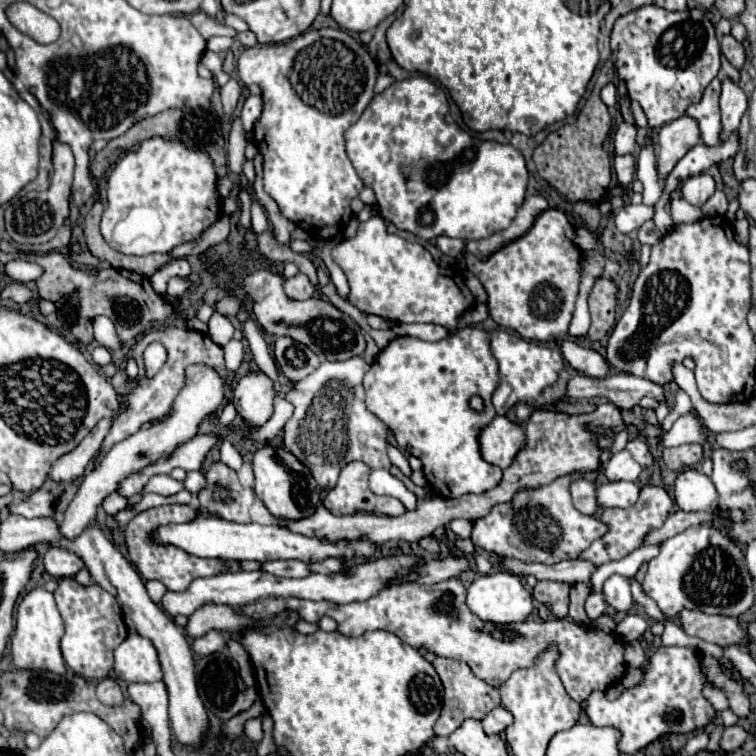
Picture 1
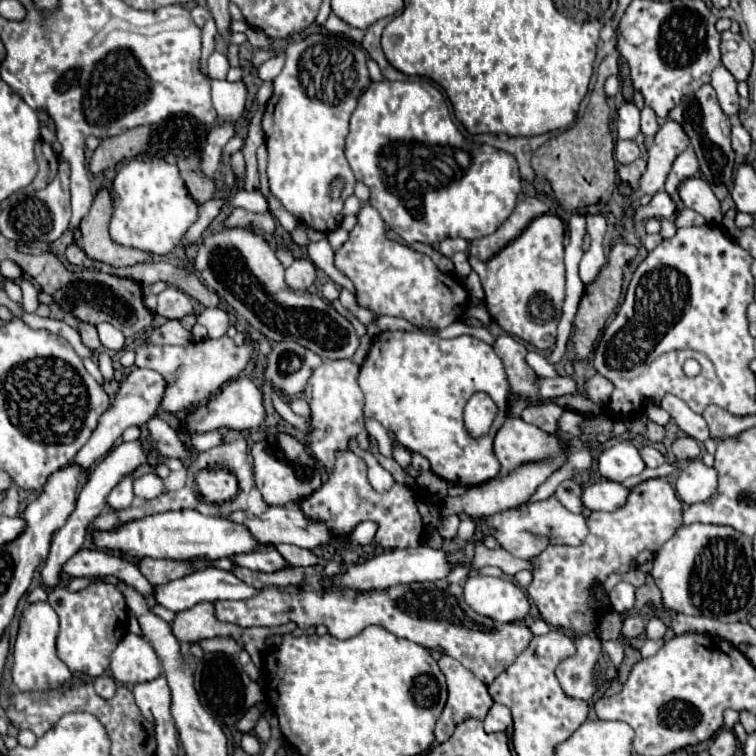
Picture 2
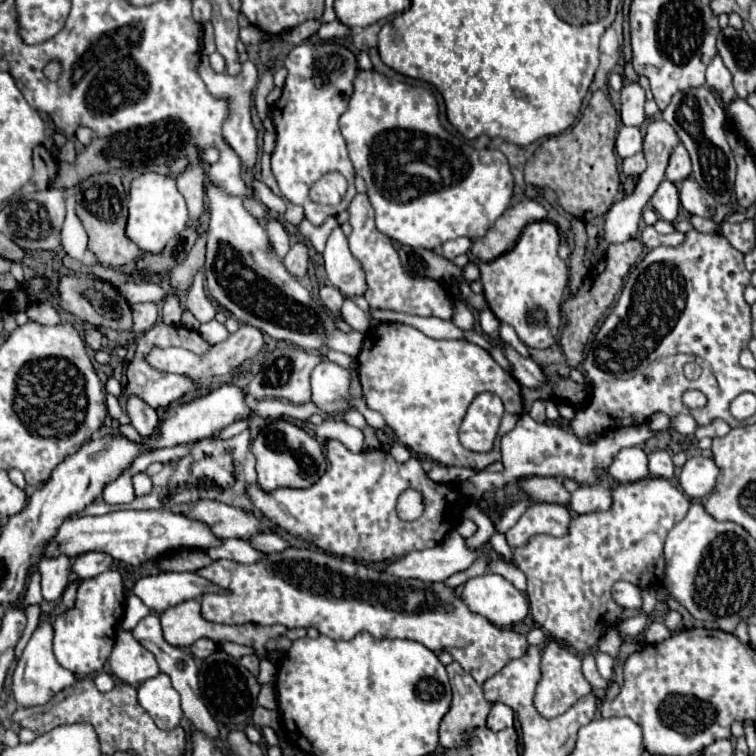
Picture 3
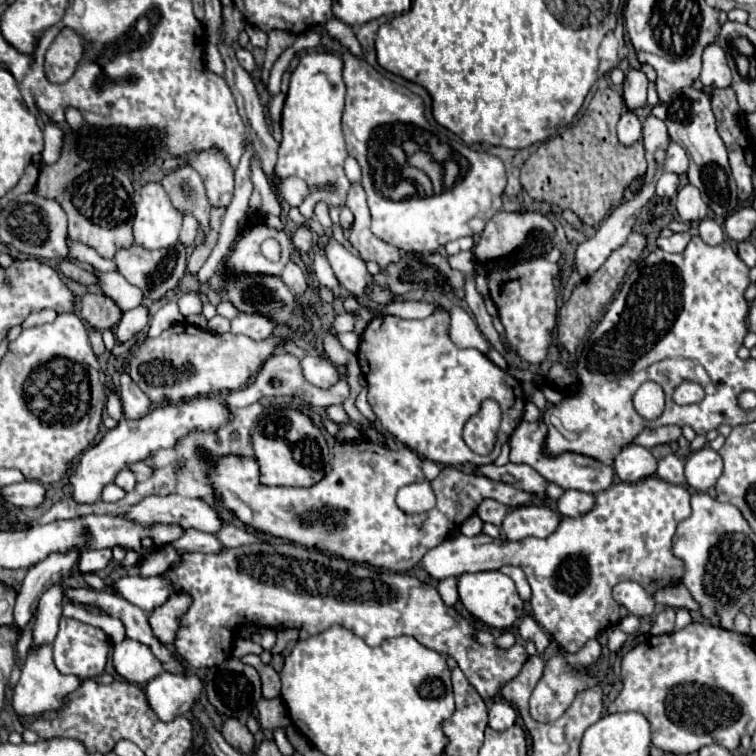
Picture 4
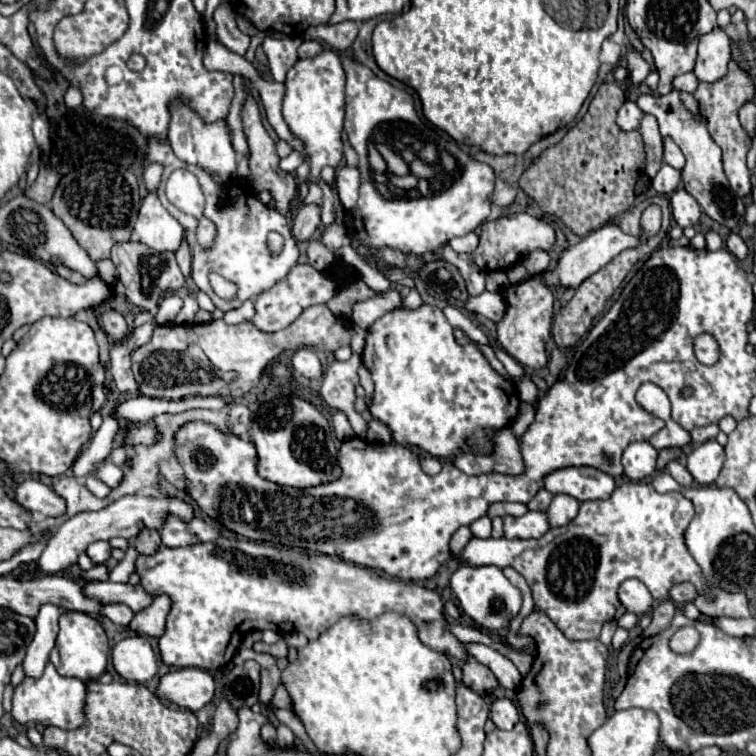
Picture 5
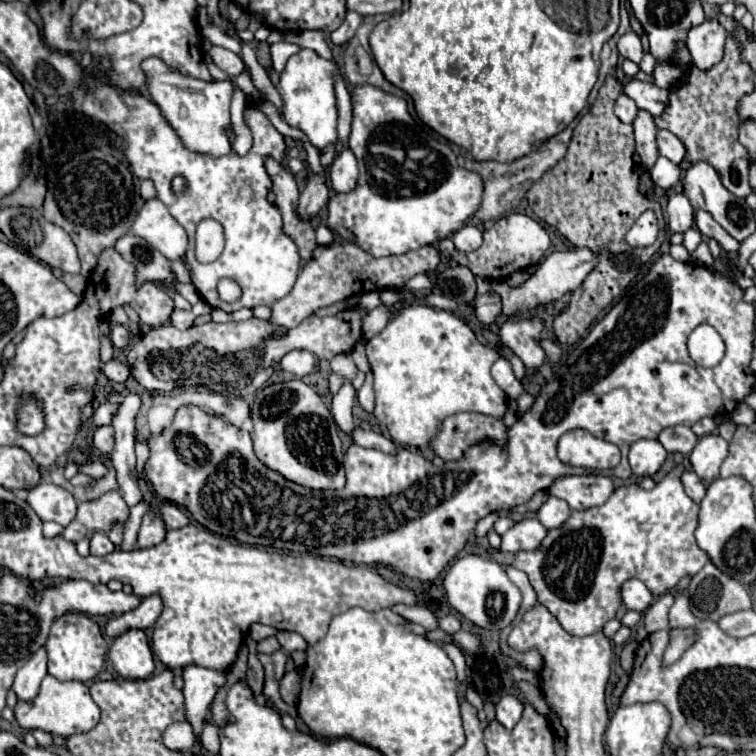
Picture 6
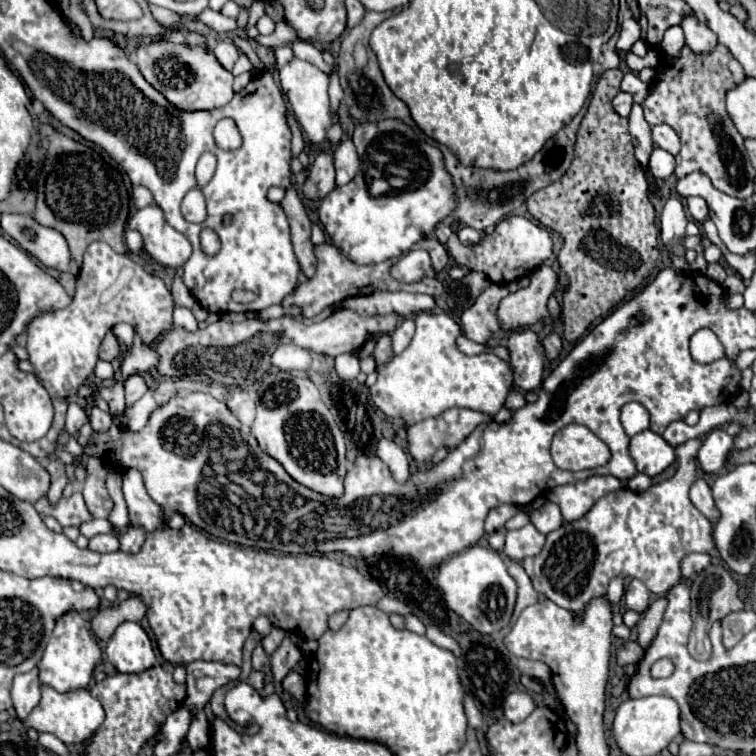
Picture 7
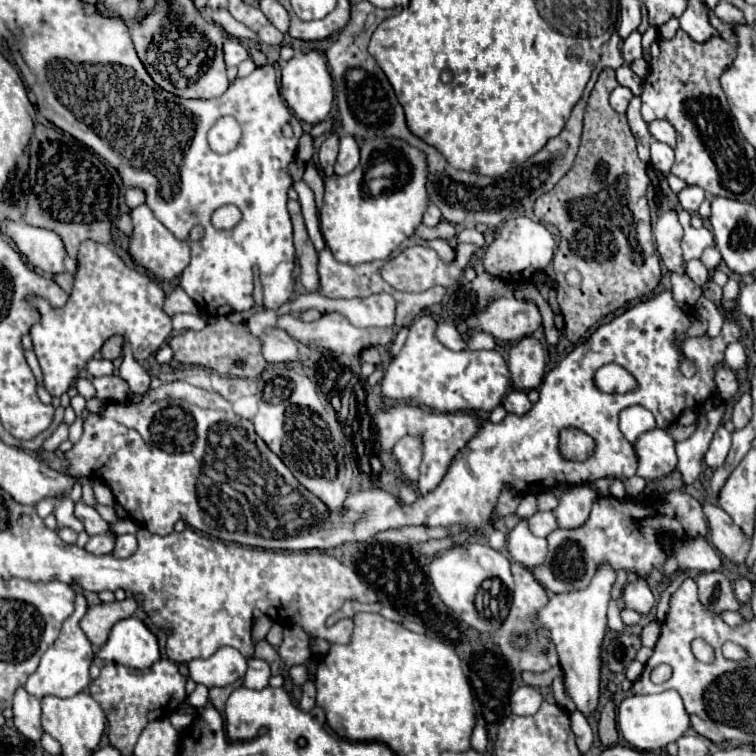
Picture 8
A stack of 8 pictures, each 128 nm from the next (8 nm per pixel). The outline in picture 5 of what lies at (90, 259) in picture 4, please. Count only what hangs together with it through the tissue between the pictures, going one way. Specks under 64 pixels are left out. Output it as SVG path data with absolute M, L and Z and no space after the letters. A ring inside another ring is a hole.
M112 260L98 262L98 270L100 270L100 278L102 278L106 284L118 282L118 272L116 272L116 266L112 266Z

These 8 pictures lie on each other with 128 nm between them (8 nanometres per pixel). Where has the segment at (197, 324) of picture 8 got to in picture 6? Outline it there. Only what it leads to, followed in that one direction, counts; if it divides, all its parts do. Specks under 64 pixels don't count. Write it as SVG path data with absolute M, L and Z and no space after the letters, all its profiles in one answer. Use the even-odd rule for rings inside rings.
M194 306L190 312L186 312L186 310L174 310L170 322L172 322L178 330L188 330L188 328L194 324L194 318L200 316L200 314L206 314L206 310L204 310L204 312L198 312L198 306Z

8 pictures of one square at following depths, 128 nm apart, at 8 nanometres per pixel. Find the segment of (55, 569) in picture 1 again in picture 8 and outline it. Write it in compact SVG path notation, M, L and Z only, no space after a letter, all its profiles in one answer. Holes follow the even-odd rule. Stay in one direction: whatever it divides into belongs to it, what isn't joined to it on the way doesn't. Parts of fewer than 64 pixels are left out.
M98 534L98 536L90 536L88 544L86 544L86 550L90 554L96 554L96 556L104 556L104 554L110 554L114 550L114 538L112 536L106 536L106 534Z

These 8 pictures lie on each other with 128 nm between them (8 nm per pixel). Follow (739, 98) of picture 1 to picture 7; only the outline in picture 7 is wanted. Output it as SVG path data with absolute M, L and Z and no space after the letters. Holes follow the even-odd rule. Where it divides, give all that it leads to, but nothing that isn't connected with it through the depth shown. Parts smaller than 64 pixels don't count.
M694 14L686 16L680 26L682 26L682 30L684 30L686 44L688 44L694 52L698 52L698 54L712 50L712 48L718 44L716 34L714 34L712 30L708 30L708 26L704 26Z

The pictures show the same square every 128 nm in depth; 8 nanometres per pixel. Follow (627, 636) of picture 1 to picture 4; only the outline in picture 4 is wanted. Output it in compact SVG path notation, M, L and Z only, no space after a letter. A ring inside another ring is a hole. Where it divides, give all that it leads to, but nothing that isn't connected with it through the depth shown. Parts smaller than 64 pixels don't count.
M628 614L626 618L622 618L622 620L618 622L618 628L620 628L622 632L626 632L626 634L636 632L636 630L638 630L638 626L640 626L640 618L638 618L638 616L634 616L634 614Z

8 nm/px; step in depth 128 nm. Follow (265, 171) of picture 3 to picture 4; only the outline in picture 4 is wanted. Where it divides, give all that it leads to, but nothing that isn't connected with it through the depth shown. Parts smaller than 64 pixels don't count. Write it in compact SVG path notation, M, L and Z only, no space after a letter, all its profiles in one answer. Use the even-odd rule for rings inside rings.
M284 178L284 180L274 180L276 186L278 186L278 192L280 196L290 204L290 206L298 206L304 196L308 194L308 188L306 184L300 180L300 178Z

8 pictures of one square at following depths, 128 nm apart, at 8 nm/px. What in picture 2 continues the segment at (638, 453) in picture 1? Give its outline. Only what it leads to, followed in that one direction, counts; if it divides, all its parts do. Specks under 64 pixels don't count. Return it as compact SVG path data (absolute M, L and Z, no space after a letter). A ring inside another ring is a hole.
M644 446L642 450L640 450L640 454L642 454L642 458L644 458L644 462L646 462L646 466L648 468L658 468L658 466L662 466L664 464L664 454L660 452L660 450L656 450L654 446Z

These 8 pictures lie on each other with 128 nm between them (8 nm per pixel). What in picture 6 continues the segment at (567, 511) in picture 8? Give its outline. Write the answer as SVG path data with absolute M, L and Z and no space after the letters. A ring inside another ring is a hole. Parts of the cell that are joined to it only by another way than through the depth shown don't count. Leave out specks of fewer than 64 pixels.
M568 476L556 480L548 494L568 502L570 510L588 510L608 500L614 490L614 482L608 476Z

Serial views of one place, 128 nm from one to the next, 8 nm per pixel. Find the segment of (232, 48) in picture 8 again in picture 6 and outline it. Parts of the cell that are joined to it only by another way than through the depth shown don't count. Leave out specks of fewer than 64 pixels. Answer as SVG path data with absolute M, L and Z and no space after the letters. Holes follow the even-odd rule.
M212 46L210 56L212 56L214 64L216 64L220 70L224 70L226 74L230 74L230 76L236 76L236 74L244 68L244 62L242 62L234 52L230 52L230 50L222 48L222 46Z

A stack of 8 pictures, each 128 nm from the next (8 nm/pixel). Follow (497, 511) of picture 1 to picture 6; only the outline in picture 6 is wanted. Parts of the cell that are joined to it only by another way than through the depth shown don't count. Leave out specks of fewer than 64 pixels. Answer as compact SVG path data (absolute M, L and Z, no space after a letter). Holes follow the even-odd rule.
M536 518L522 520L522 522L516 522L516 526L510 528L502 536L500 550L502 552L512 552L512 554L530 552L530 550L536 550L540 546L544 536L546 536L546 530Z

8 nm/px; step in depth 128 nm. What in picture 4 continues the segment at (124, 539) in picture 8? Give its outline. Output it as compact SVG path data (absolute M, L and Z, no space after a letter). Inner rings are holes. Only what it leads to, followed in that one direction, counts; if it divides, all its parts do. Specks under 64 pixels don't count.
M184 530L178 540L172 542L178 552L220 552L222 544L214 538L214 534L204 534L198 530Z

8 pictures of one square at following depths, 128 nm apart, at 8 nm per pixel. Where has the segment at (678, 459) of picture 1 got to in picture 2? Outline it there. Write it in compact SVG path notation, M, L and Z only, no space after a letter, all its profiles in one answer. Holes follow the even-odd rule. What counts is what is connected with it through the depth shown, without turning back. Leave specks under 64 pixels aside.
M680 438L672 444L672 452L676 454L676 458L680 460L694 460L700 454L700 446L696 440L692 438Z

